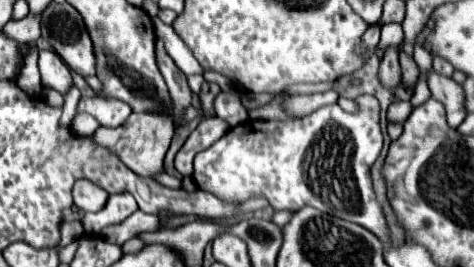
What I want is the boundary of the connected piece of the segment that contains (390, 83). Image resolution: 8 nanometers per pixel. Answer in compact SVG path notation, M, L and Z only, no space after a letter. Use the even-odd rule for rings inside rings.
M390 46L380 62L378 68L378 78L380 84L384 88L396 88L402 84L402 72L400 72L400 64L398 64L398 50L394 46Z

